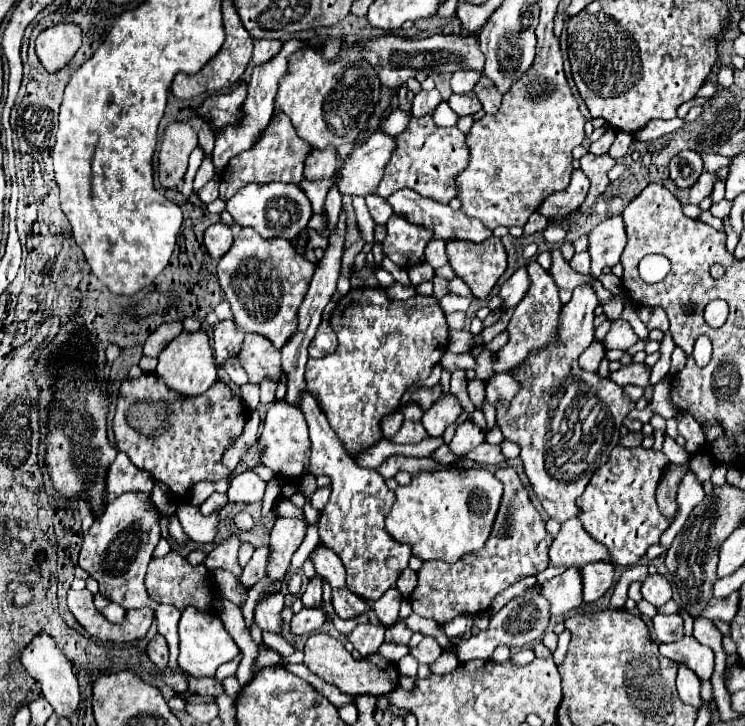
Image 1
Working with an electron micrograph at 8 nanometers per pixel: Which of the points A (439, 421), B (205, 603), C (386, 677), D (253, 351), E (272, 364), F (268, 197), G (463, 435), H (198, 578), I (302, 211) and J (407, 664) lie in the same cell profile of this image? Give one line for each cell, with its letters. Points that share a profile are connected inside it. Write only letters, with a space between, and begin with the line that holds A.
A
B H
C
D E
F I
G
J

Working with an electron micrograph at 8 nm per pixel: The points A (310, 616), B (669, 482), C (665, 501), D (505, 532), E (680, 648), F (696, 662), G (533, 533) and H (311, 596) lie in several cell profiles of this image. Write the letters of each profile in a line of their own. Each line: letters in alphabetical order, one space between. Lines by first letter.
A
B C
D G
E F
H

